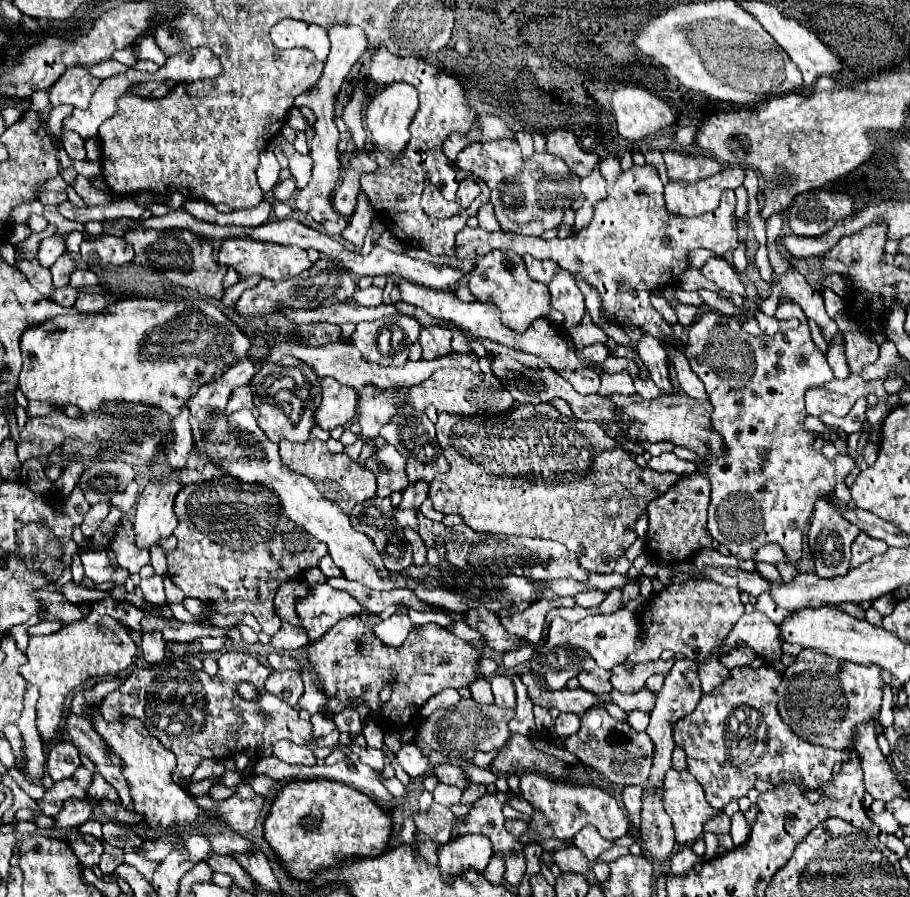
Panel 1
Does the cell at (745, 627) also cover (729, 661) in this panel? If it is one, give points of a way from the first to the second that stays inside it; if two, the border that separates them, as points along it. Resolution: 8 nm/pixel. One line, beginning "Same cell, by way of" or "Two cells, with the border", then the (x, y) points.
Two cells, with the border (719, 657), (727, 655), (728, 652), (739, 647), (741, 643), (745, 643), (747, 647), (752, 648), (757, 656)

